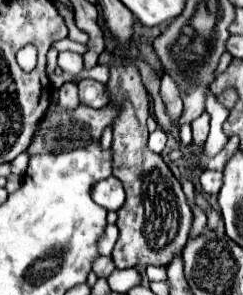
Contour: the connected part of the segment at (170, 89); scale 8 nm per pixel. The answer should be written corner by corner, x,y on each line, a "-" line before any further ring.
162,75
162,85
160,85
160,97
168,109
168,115
172,117
172,123
176,123
176,119
182,113
182,99
180,99
180,89
176,85
176,81
170,75

